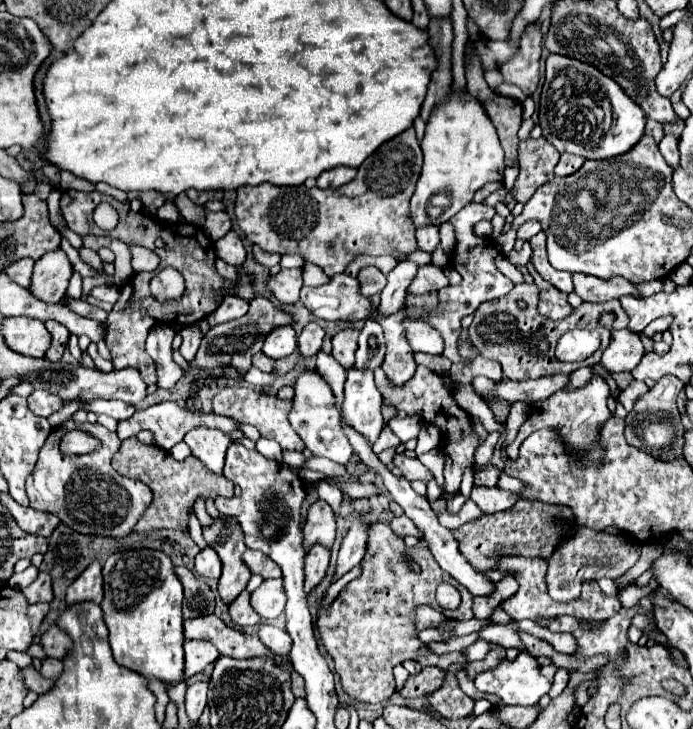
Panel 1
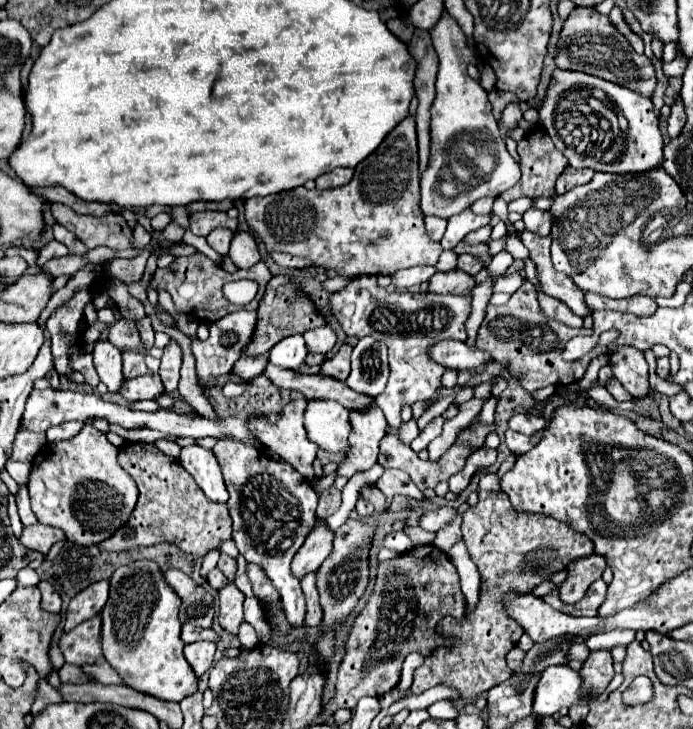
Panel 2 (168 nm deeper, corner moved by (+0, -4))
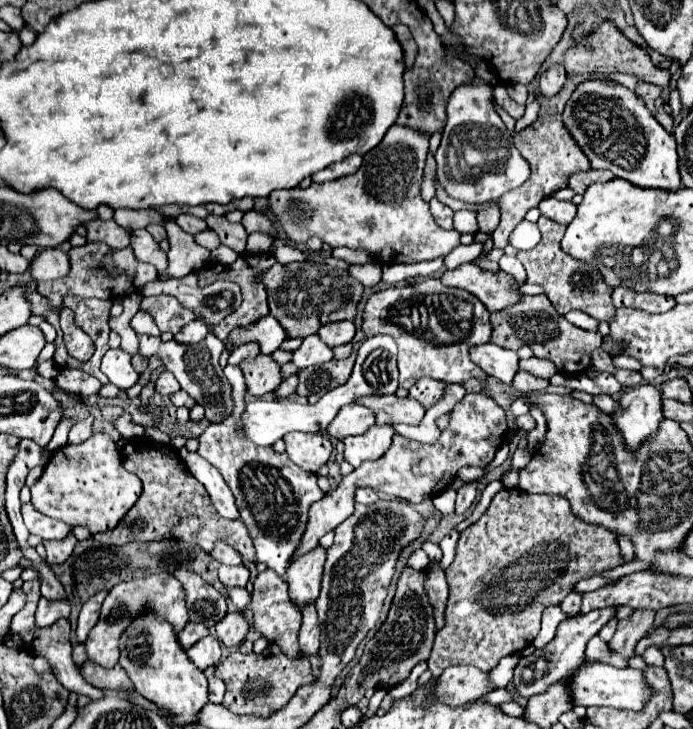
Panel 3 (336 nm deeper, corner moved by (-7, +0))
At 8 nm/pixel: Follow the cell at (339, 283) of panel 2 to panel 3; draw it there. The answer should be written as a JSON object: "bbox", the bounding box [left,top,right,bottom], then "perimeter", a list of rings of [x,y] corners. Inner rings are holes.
{"bbox":[349,262,381,288],"perimeter":[[[369,262],[363,266],[355,264],[349,268],[349,272],[353,278],[357,278],[363,286],[369,286],[369,288],[373,288],[381,282],[381,264],[379,262]]]}

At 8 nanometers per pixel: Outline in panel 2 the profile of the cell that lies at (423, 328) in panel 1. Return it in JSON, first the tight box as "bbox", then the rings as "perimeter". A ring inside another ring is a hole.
{"bbox":[430,340,492,370],"perimeter":[[[446,340],[430,346],[430,358],[434,358],[434,362],[442,366],[450,366],[456,370],[476,368],[480,364],[492,362],[490,354],[478,348],[468,348],[464,342],[458,342],[458,340]]]}

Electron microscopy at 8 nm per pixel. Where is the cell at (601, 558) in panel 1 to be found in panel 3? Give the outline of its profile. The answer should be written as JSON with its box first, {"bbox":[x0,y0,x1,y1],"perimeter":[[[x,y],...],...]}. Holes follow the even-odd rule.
{"bbox":[561,592,581,618],"perimeter":[[[579,592],[569,594],[569,596],[561,602],[561,610],[565,610],[565,614],[567,614],[569,618],[577,616],[577,614],[581,612],[581,594],[579,594]]]}

